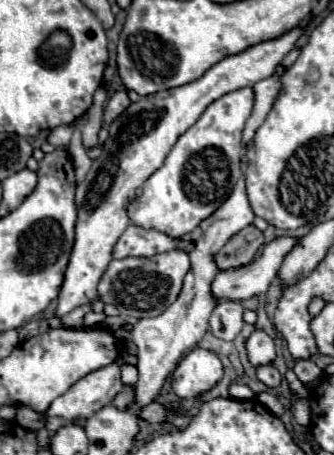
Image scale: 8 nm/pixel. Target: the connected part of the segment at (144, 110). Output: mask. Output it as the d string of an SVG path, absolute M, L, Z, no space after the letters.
M293 29L279 39L257 43L243 53L225 57L217 65L213 65L201 79L173 87L167 91L159 91L147 97L141 97L137 103L131 103L111 125L109 137L103 145L103 153L99 159L91 163L87 177L77 185L77 227L75 227L75 245L71 251L71 259L65 271L65 281L61 293L57 297L57 311L53 319L33 319L19 329L21 339L29 339L47 331L49 327L63 327L59 317L73 311L79 305L87 305L97 297L97 283L111 263L111 251L121 233L131 225L127 215L127 205L135 199L135 189L139 189L151 173L155 173L167 153L173 149L175 141L203 115L203 111L225 93L253 87L257 81L273 75L275 67L281 59L293 49L295 41L301 37L301 29Z

